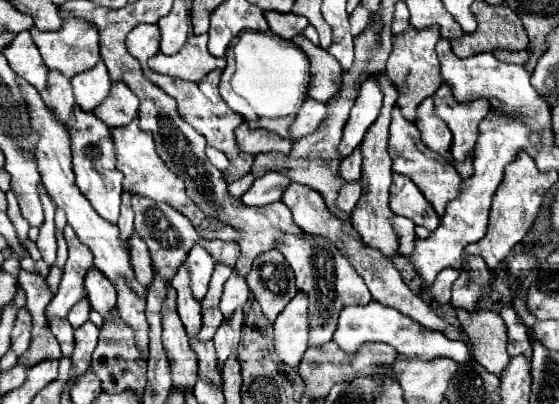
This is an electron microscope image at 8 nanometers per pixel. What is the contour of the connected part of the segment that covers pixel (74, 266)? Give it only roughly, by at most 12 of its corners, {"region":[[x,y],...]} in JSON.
{"region":[[73,228],[63,236],[69,258],[59,290],[45,308],[51,318],[67,318],[85,298],[83,278],[93,254],[77,240]]}

